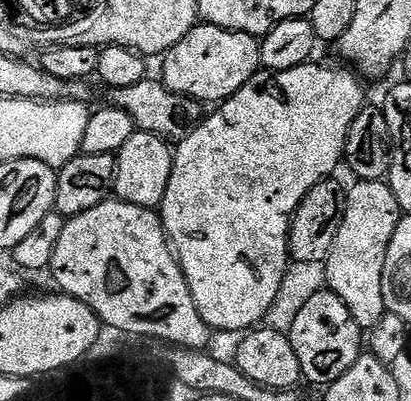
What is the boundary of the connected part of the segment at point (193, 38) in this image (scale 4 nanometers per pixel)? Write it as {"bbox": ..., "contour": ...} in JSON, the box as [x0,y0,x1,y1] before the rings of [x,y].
{"bbox":[161,23,260,103],"contour":[[[206,23],[196,24],[195,28],[189,31],[189,35],[185,35],[185,39],[181,39],[181,43],[174,45],[162,58],[161,83],[170,93],[191,97],[200,103],[208,103],[207,101],[222,103],[237,91],[241,91],[241,87],[245,87],[245,83],[249,83],[249,79],[253,79],[253,75],[260,72],[259,46],[260,42],[248,33],[229,31]]]}

